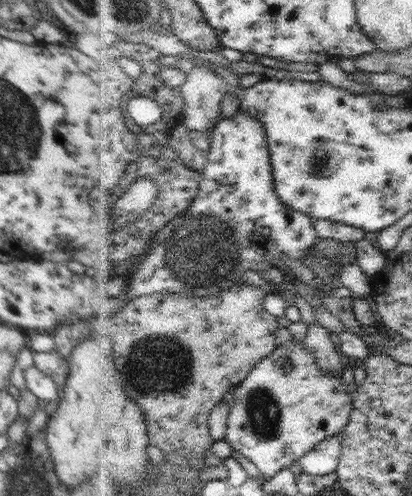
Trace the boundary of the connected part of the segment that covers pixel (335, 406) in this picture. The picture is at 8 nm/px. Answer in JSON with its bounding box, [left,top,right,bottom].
[226,339,355,480]

